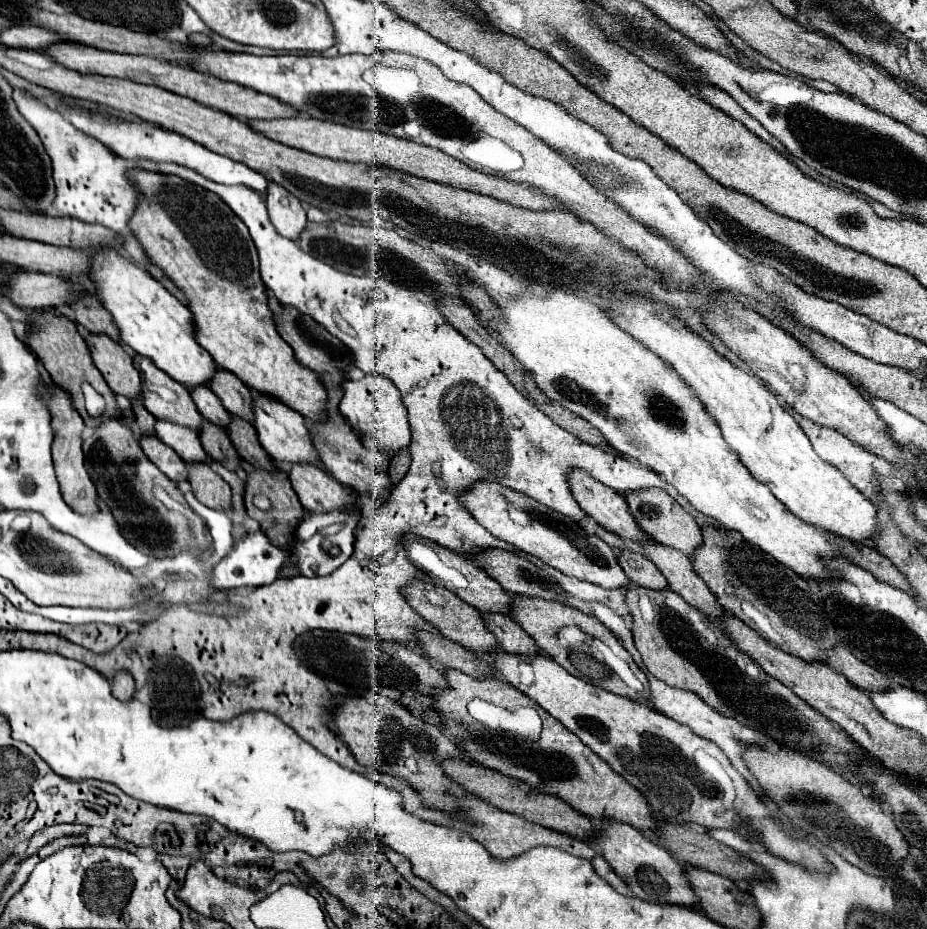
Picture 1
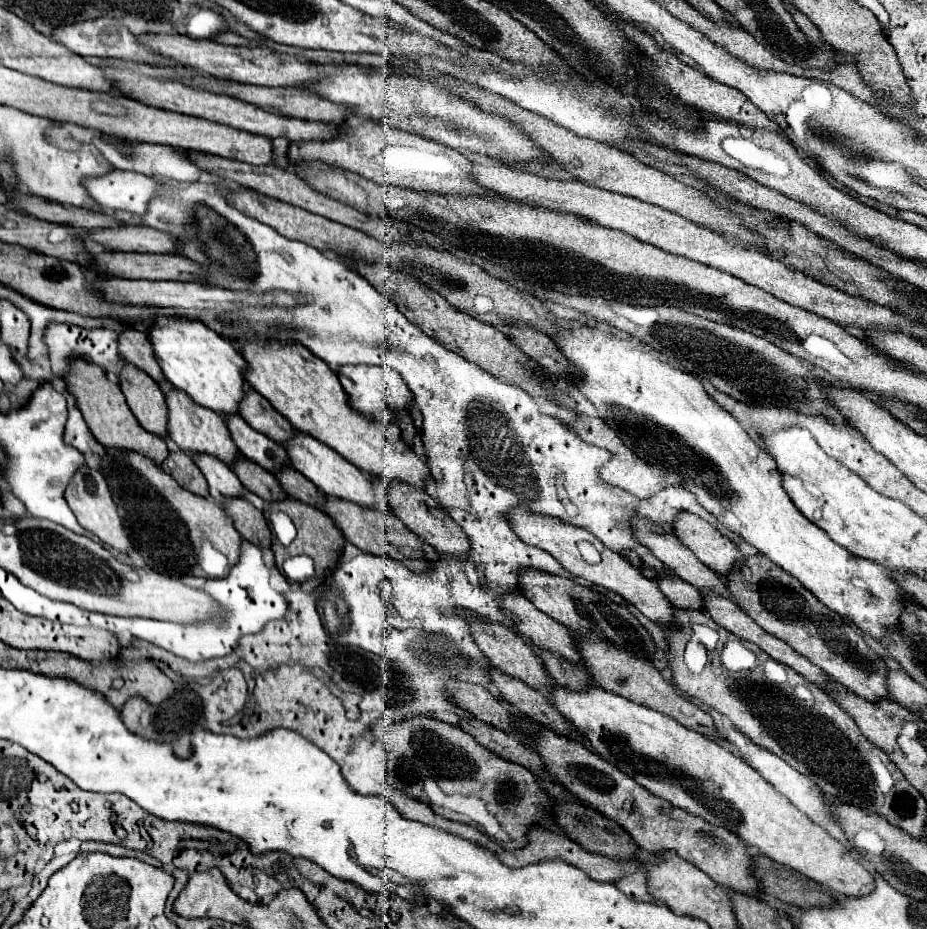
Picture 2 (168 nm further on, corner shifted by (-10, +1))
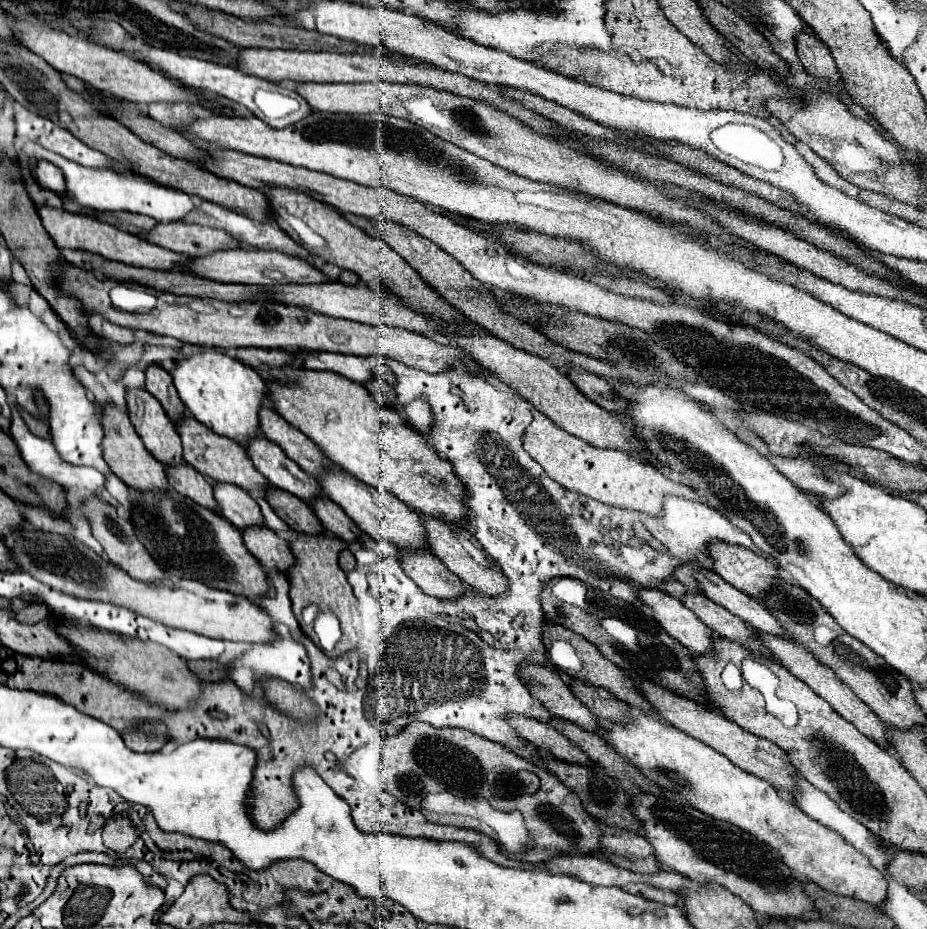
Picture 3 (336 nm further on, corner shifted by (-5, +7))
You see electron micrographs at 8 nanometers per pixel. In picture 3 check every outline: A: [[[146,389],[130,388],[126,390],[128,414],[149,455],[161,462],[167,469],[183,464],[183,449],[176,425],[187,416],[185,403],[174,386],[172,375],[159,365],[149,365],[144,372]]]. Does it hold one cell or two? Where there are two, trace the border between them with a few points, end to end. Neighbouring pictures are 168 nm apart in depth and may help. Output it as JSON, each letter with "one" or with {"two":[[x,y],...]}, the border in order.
{"A":{"two":[[146,389],[161,406],[169,420],[175,425]]}}

